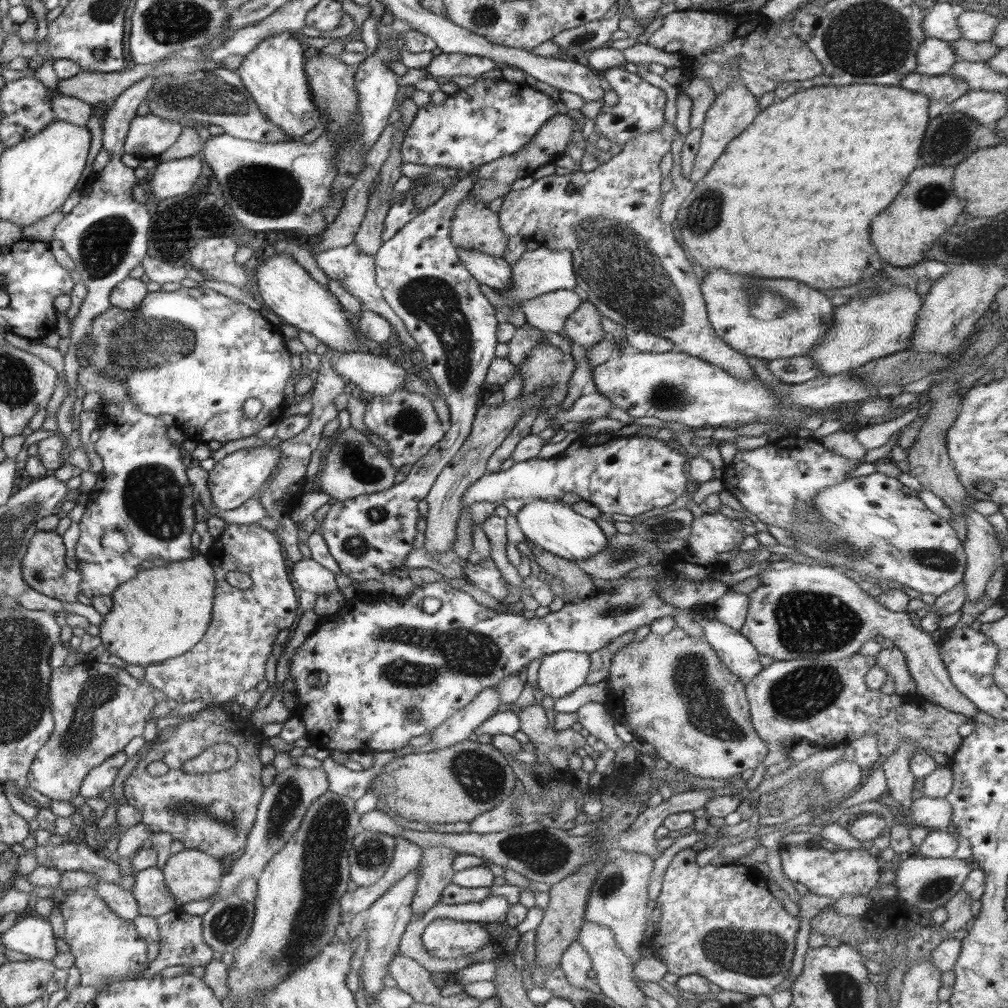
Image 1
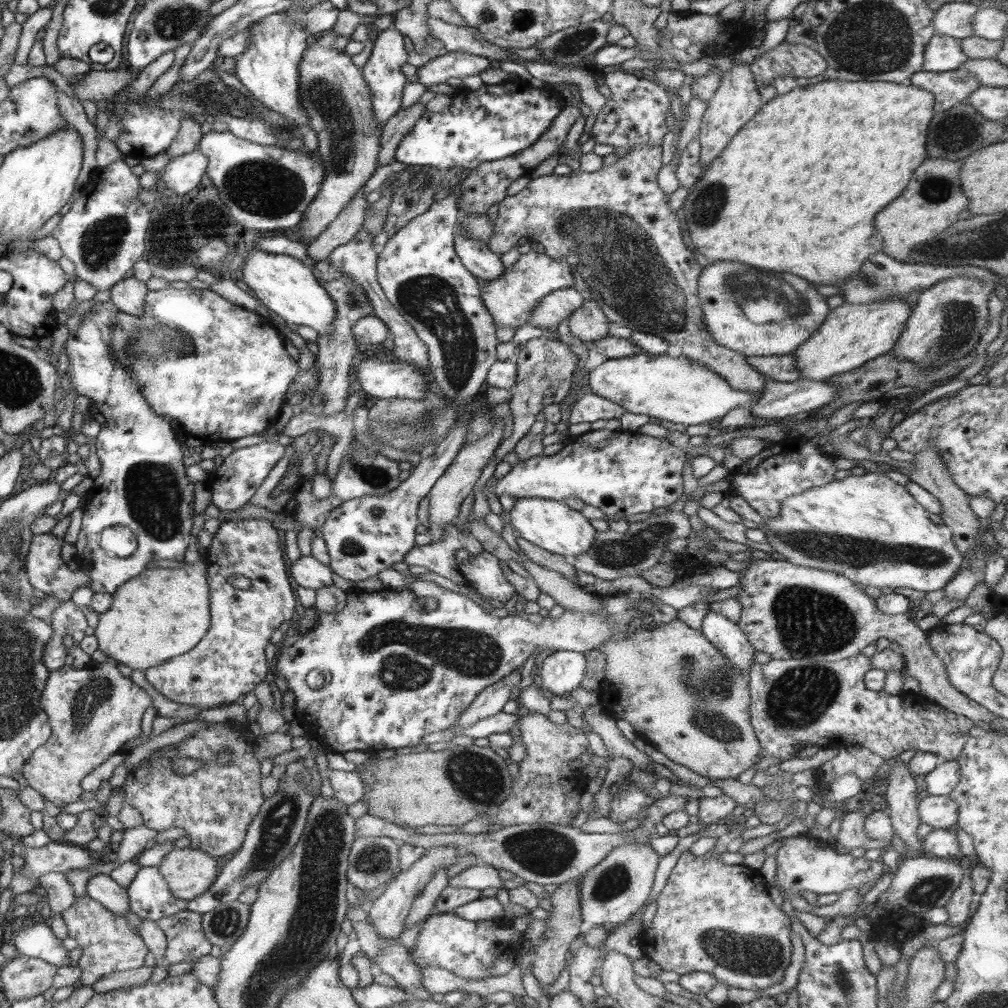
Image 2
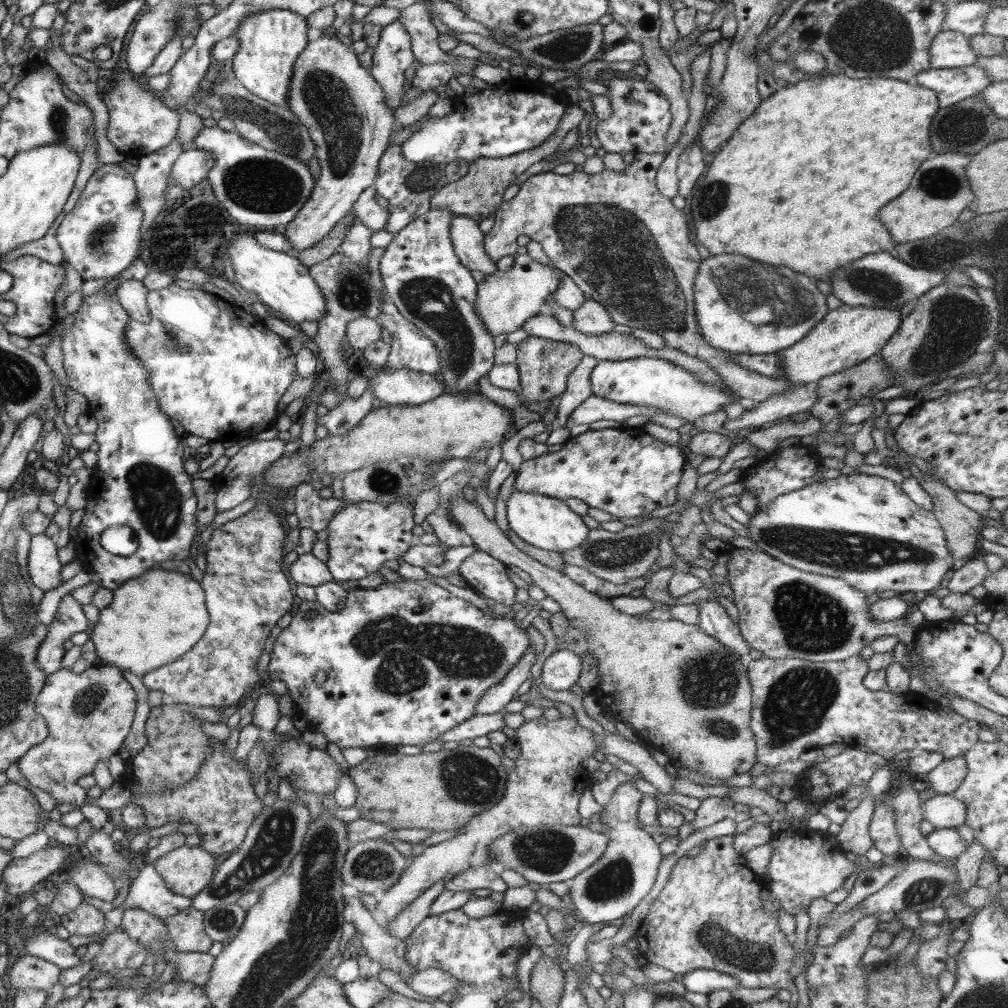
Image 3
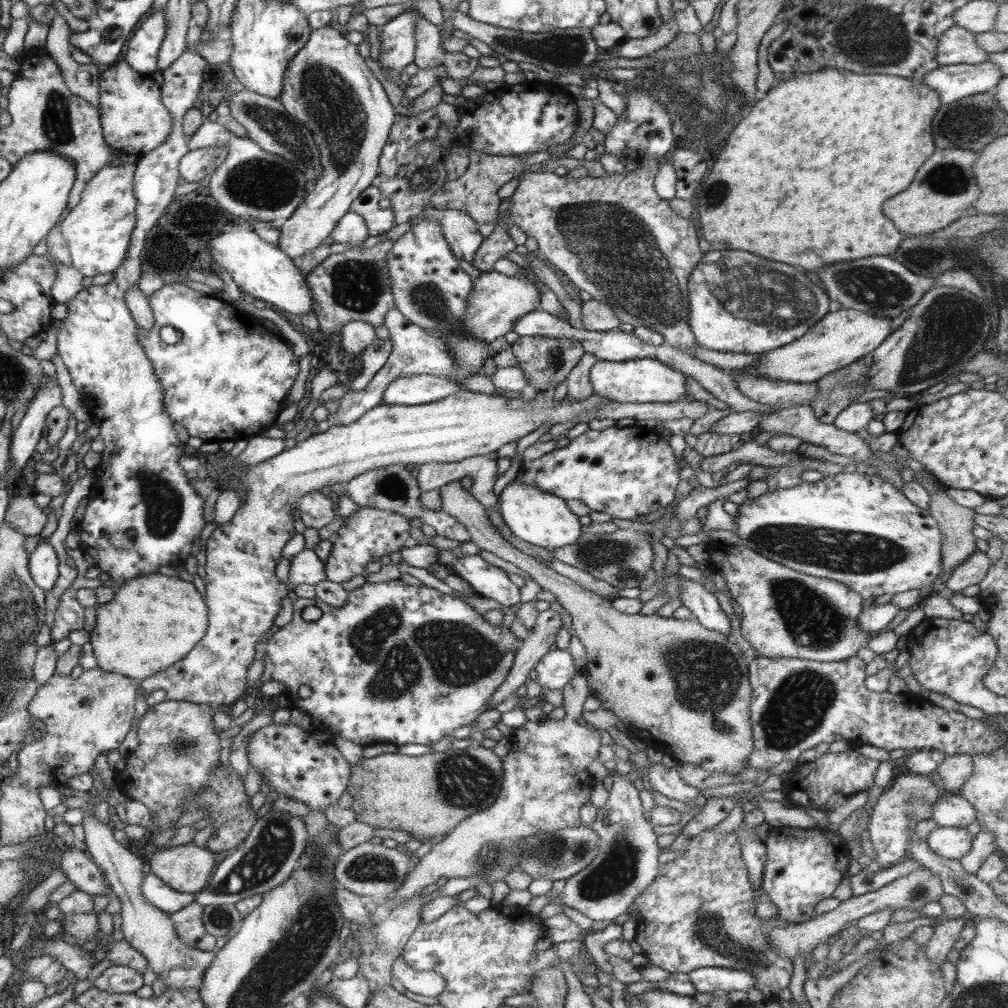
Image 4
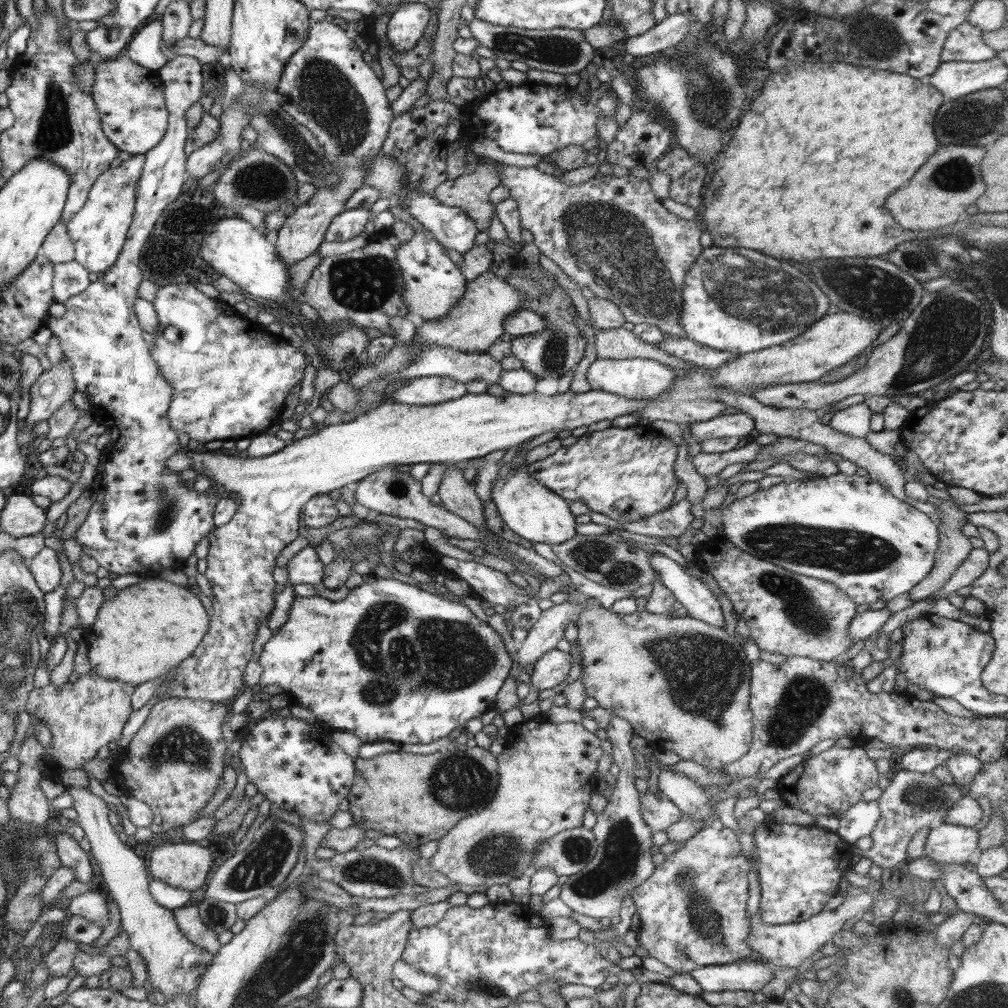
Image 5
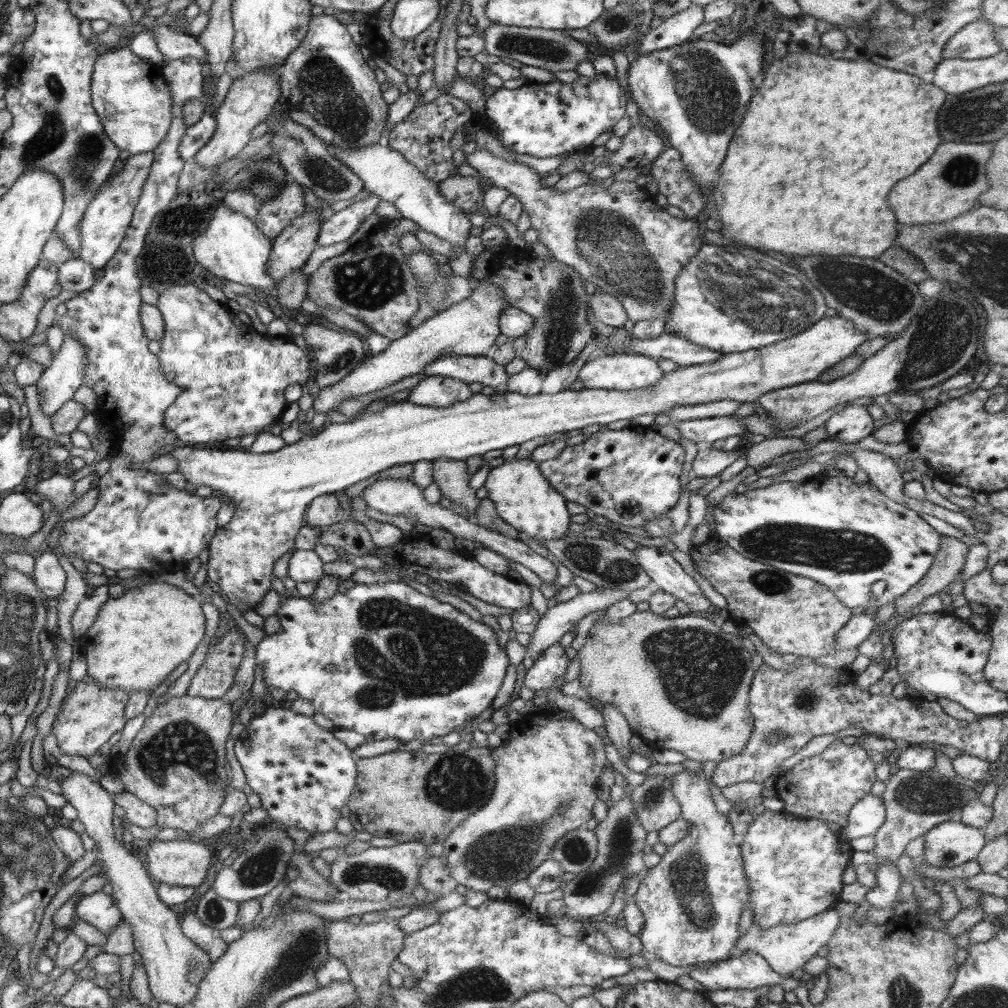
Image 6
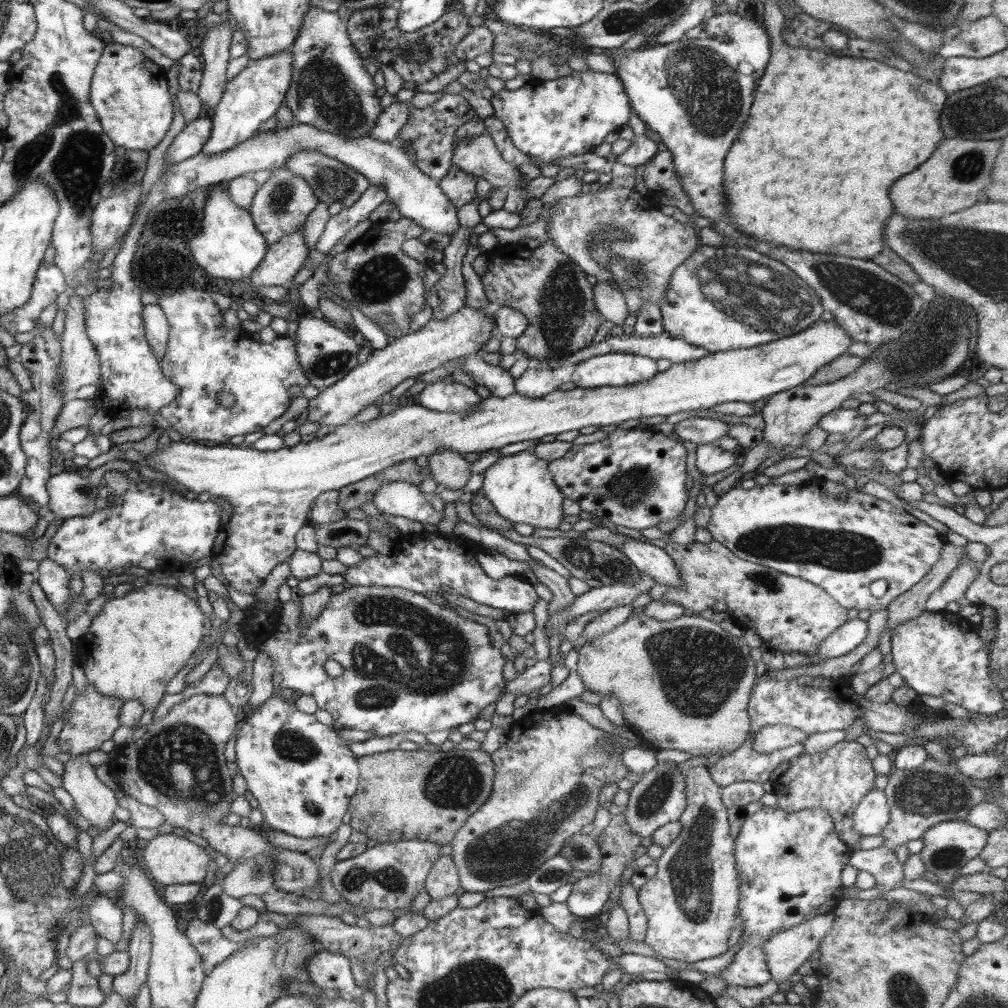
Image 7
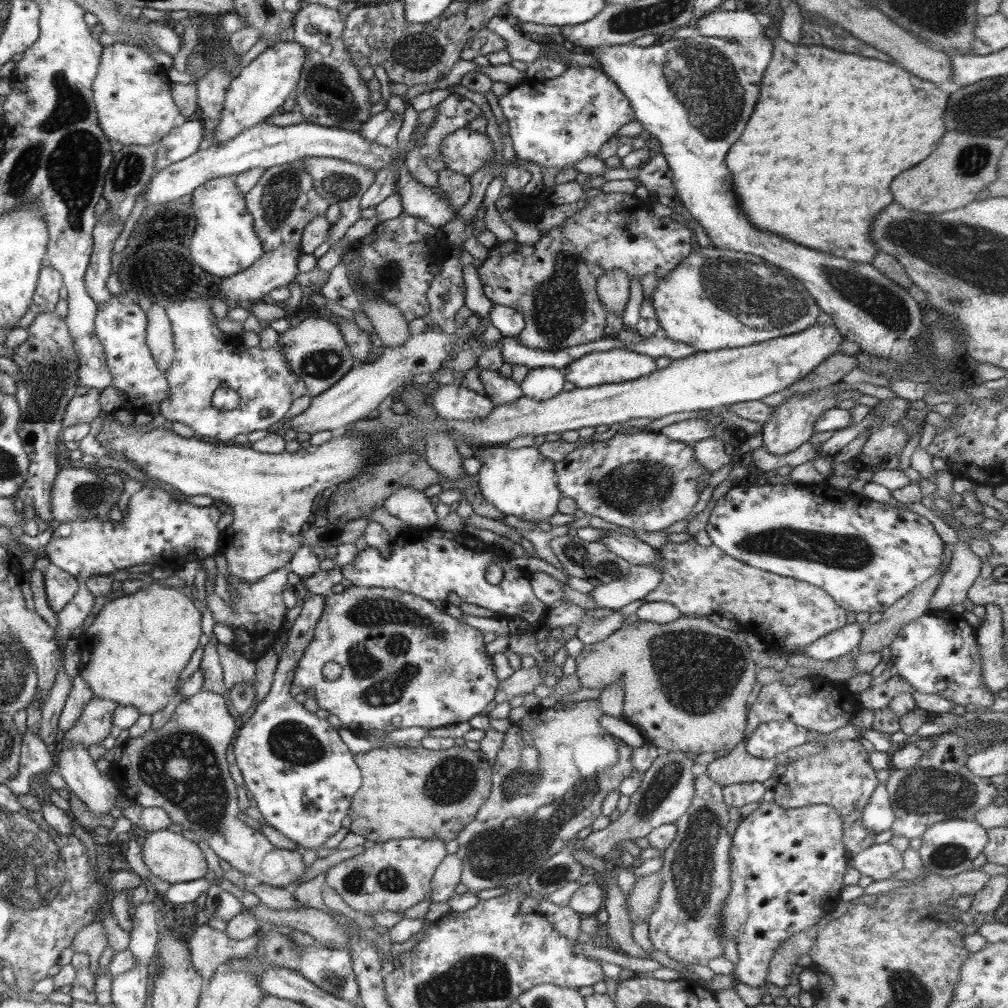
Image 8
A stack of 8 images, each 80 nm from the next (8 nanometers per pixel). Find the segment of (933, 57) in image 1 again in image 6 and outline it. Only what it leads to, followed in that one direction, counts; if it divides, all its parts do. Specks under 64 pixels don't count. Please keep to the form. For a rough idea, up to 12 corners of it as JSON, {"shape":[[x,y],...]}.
{"shape":[[966,24],[944,47],[943,59],[998,55],[994,26]]}

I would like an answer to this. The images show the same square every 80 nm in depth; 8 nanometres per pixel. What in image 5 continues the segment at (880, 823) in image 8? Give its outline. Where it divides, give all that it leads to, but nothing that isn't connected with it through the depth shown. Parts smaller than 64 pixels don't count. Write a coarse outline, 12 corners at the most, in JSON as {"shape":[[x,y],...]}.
{"shape":[[860,801],[840,818],[836,834],[852,844],[871,836],[881,808]]}

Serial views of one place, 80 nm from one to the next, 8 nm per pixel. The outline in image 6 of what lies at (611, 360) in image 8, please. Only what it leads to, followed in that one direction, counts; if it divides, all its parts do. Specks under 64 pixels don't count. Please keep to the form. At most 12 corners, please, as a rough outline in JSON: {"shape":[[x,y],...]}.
{"shape":[[596,353],[577,380],[586,388],[636,391],[664,375],[657,359]]}

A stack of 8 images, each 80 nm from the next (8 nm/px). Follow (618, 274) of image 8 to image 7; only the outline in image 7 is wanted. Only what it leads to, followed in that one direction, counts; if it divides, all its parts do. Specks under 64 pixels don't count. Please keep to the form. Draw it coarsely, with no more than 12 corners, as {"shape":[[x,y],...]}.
{"shape":[[616,283],[593,286],[594,304],[603,321],[621,326],[629,315]]}

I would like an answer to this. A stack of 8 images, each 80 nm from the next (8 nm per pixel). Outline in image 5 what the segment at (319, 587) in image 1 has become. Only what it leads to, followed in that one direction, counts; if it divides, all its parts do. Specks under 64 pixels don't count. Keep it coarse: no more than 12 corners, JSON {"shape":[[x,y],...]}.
{"shape":[[315,548],[300,550],[287,565],[289,582],[317,585],[325,565]]}

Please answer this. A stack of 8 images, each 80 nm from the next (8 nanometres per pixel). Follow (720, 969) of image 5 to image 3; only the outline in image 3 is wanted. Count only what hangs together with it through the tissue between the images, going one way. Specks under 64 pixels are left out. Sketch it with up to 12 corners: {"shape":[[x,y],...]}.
{"shape":[[714,970],[684,975],[687,992],[704,994],[733,991],[738,980]]}

